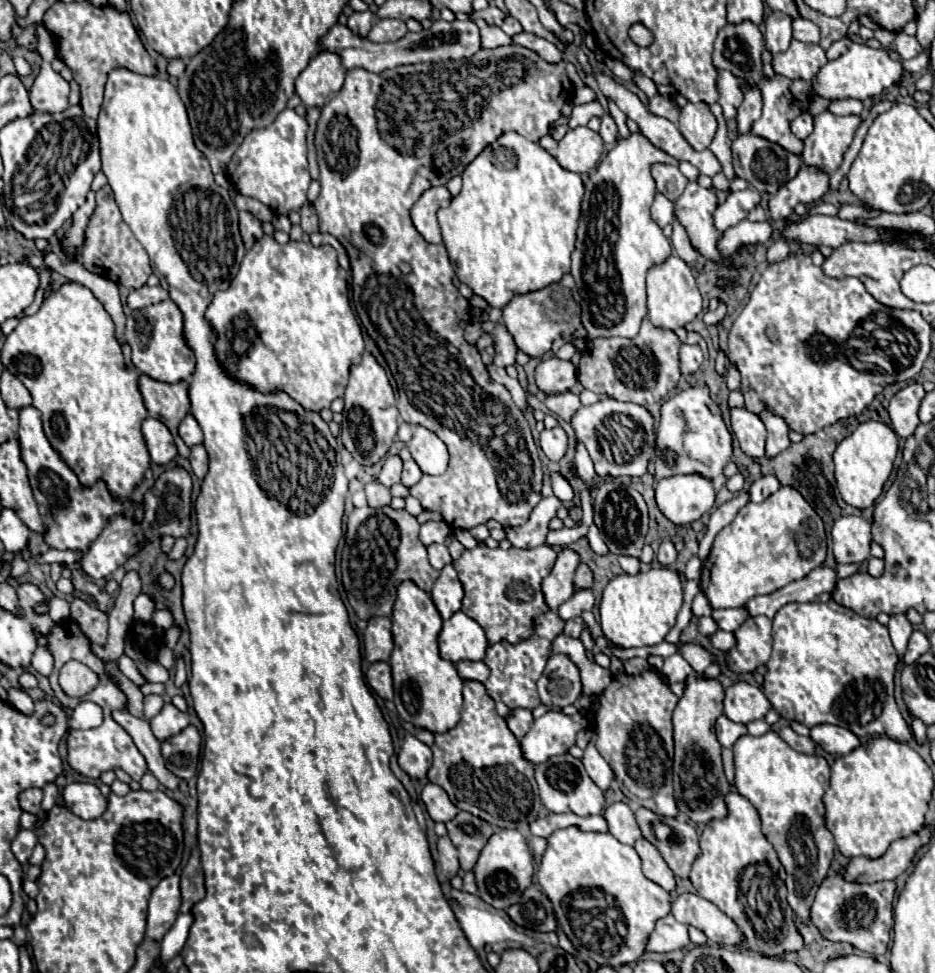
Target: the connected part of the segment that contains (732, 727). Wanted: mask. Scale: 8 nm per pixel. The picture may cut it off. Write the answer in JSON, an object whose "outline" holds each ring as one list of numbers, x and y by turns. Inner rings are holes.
{"outline":[[719,715,719,719,715,721,715,731,717,731,717,739,723,747,733,747,733,743,747,733,747,727,743,723,735,723,731,721,727,715]]}

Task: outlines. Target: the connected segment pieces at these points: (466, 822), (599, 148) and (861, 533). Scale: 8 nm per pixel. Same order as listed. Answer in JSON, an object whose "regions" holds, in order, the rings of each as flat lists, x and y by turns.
{"regions":[[[459,811,459,815,447,823,447,833,459,851,461,869,471,871,479,859,483,845,487,843,487,837,491,837,495,829,487,821,467,811]],[[575,127,559,141,555,159,561,167,575,173,589,173,597,167,603,153,603,139,589,127]],[[841,517,835,521,831,537,837,563,863,563,869,559,871,523,863,517]]]}

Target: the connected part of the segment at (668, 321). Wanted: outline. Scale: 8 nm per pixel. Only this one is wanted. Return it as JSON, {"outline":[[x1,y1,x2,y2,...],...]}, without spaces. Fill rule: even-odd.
{"outline":[[671,255,665,263,655,265,647,273,647,305,649,305,649,321,659,329,679,329,691,323,701,313,701,293,697,289,693,271,687,263,675,255]]}

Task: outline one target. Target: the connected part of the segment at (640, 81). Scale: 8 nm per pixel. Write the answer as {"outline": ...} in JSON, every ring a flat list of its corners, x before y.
{"outline":[[635,75,633,81,637,83,637,87,639,87,649,99,657,95,657,85,655,85,651,79,647,79,647,77,643,77,643,75]]}

